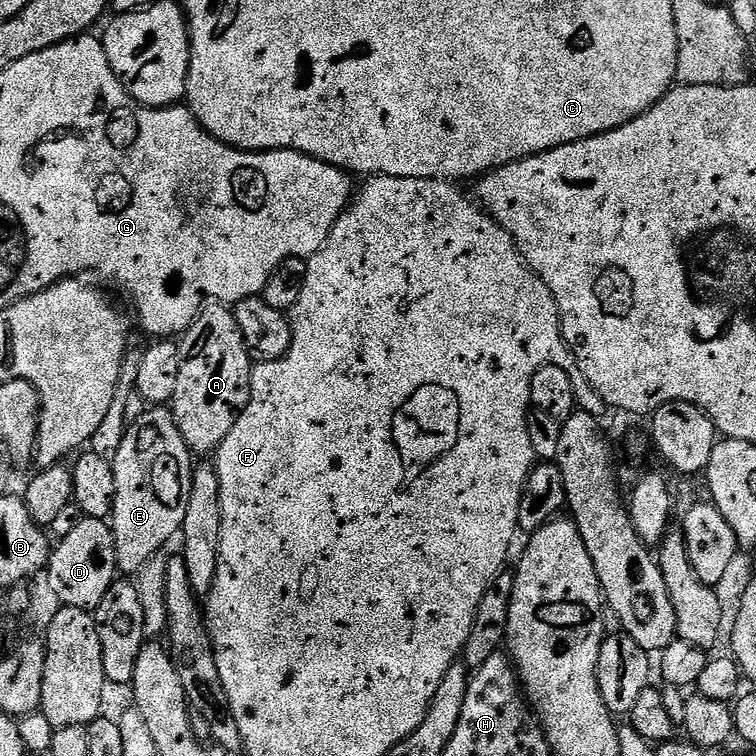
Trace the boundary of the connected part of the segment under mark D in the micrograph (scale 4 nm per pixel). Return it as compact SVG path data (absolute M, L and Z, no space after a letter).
M85 516L78 526L58 540L51 549L46 577L48 588L60 599L66 608L87 608L94 610L102 602L106 590L118 578L116 566L116 539L108 520Z

